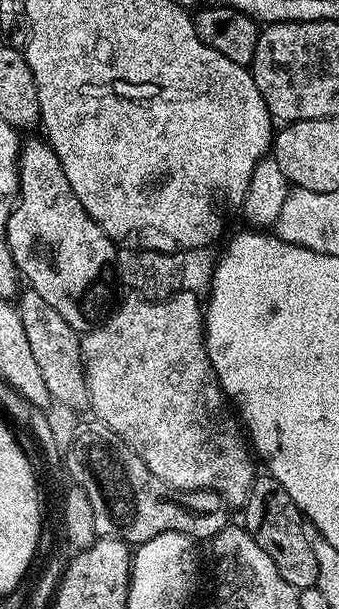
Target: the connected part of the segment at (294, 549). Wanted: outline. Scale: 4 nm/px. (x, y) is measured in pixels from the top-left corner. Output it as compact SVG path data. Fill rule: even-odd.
M269 475L255 476L241 513L246 520L244 522L246 532L252 535L252 539L256 539L256 543L260 543L268 559L276 563L276 571L280 571L280 575L284 575L284 579L292 583L294 589L301 591L317 586L316 555L312 555L312 547L308 543L307 522L296 507L292 495L288 495L288 491L280 487L277 479Z

